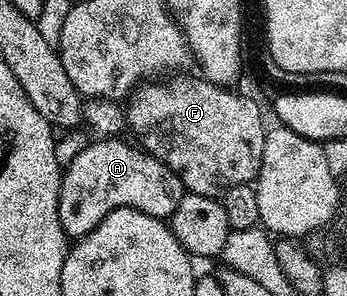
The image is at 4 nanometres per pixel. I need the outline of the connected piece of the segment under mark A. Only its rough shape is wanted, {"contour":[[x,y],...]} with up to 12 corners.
{"contour":[[105,136],[62,173],[66,237],[131,207],[162,220],[186,193],[158,158]]}

